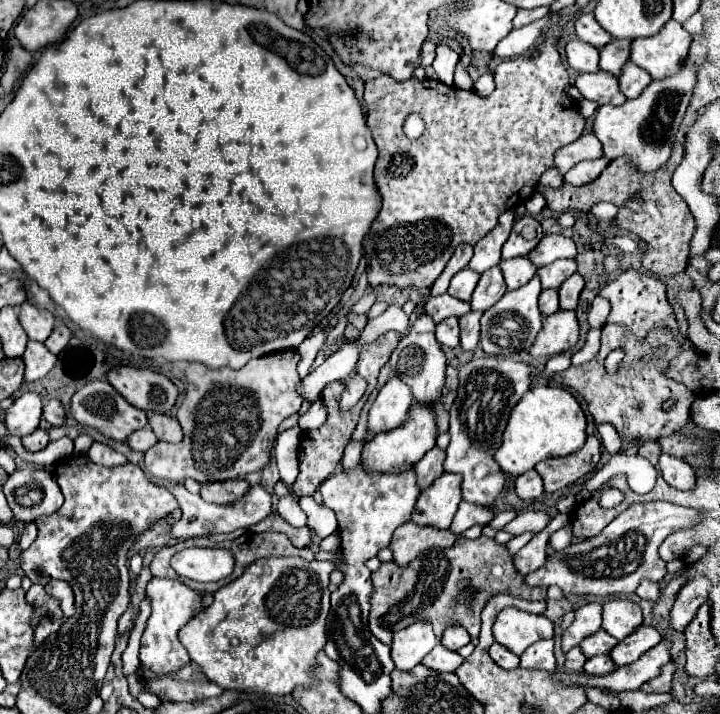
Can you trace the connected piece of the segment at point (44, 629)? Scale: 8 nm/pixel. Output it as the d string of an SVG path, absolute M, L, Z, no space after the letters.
M45 618L45 620L41 620L41 624L35 628L35 638L39 640L39 644L41 644L41 640L45 640L51 632L55 632L57 628L59 628L61 624L59 624L59 620L57 618Z

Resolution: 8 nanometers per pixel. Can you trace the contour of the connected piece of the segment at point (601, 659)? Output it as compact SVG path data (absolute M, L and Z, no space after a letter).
M607 654L593 656L585 664L585 674L591 674L591 676L605 676L605 674L611 674L613 670L615 670L615 662Z

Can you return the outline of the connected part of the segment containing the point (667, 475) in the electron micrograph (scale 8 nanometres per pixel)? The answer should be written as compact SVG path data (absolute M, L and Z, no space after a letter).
M663 452L659 458L659 468L661 468L663 480L669 486L677 490L691 490L695 486L695 472L685 460Z

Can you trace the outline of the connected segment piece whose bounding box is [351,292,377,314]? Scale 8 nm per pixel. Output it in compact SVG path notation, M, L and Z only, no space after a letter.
M371 292L371 294L365 294L351 310L353 312L357 312L357 314L367 314L369 312L369 308L375 304L375 298L377 298L377 294L375 292Z

